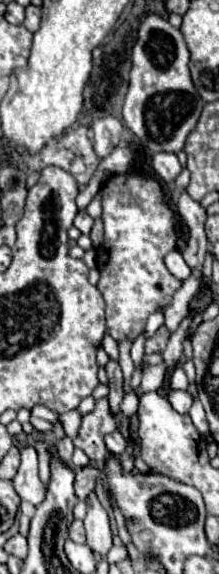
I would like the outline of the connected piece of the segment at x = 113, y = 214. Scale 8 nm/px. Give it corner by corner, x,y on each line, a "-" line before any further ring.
115,174
103,184
99,194
103,198
105,240
97,248
97,268
101,272
97,288
107,304
107,330
117,342
123,338
135,340
143,332
147,316
159,308
163,310
181,286
181,280
163,262
163,256
175,248
175,214
167,206
163,188
155,178

